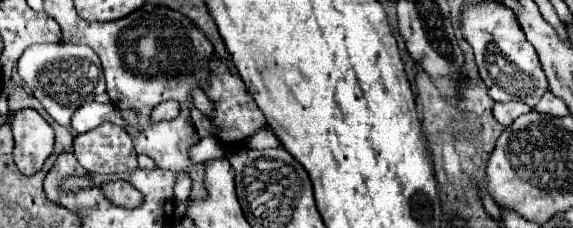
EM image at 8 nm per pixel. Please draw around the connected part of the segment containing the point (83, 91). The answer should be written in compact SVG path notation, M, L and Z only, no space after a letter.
M35 43L23 51L17 61L17 71L23 83L31 89L47 113L63 127L69 127L69 117L75 109L87 101L93 101L95 95L105 93L105 77L101 61L93 49L87 45L71 43Z

